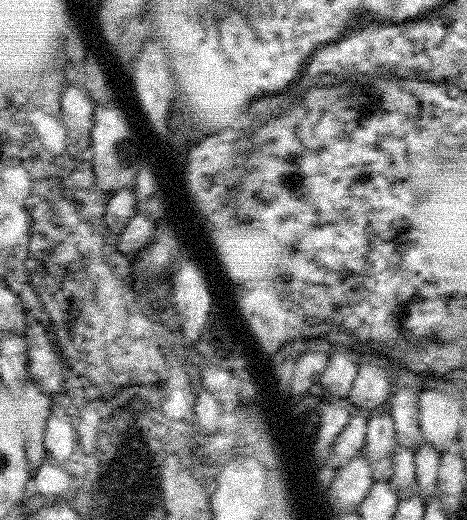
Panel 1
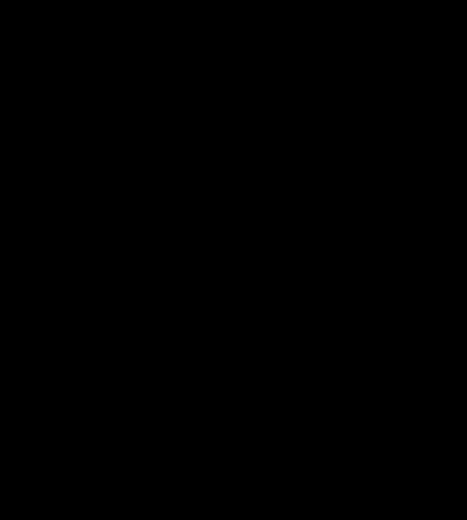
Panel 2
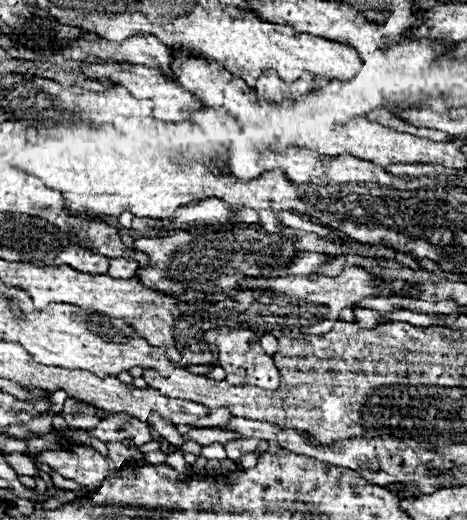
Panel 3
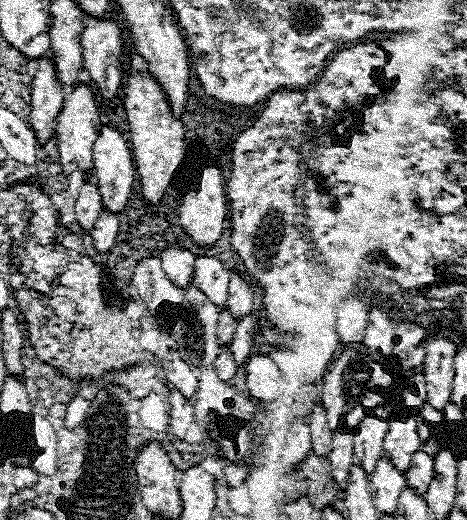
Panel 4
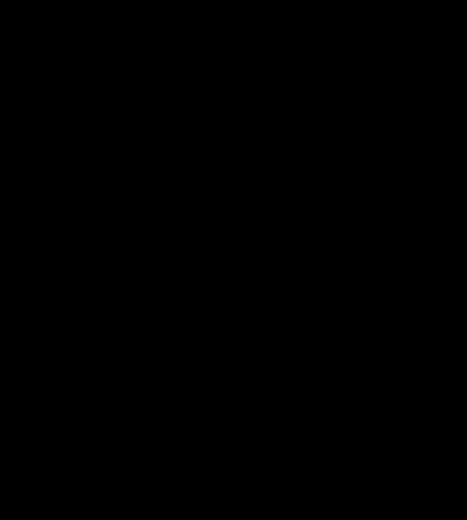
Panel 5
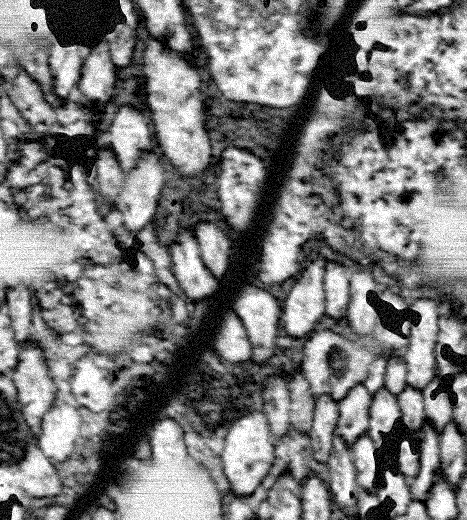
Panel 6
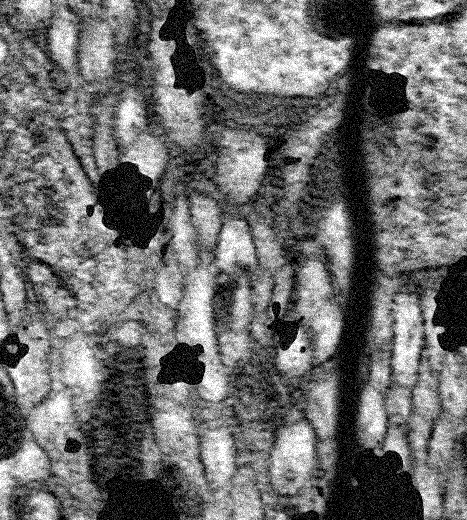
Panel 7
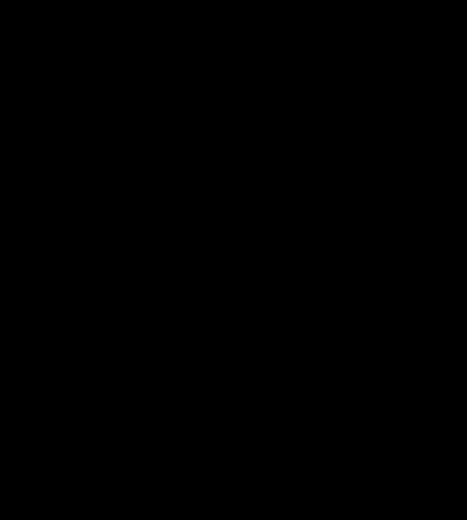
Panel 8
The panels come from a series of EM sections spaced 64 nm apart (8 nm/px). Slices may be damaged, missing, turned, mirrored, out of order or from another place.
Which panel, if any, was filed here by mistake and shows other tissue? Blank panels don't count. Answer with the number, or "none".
3

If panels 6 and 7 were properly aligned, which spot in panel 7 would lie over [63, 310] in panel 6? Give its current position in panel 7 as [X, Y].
[58, 302]

